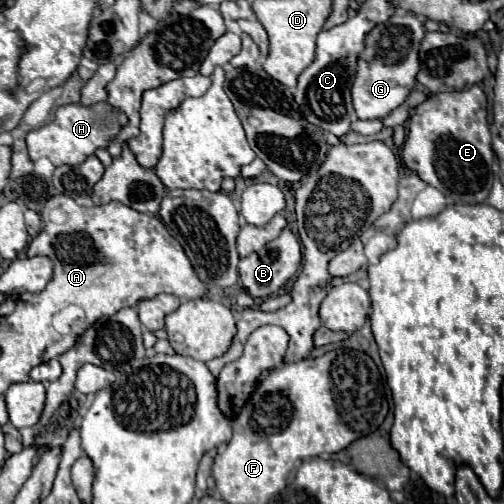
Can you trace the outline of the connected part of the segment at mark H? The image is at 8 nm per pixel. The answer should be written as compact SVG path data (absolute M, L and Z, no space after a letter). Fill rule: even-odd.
M99 102L91 108L83 108L79 104L67 104L61 106L55 114L55 120L51 124L45 124L37 130L31 130L27 134L27 150L29 158L37 162L39 158L49 158L55 166L63 164L81 164L87 160L97 148L105 148L111 138L119 134L119 130L125 126L127 118L117 108L109 106L107 102Z

